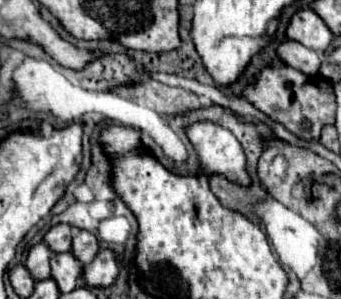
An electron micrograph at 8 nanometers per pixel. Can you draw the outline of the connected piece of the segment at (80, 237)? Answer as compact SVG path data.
M75 229L75 231L73 231L73 247L71 247L71 251L73 251L73 257L75 257L79 263L83 263L83 265L91 263L91 259L93 259L93 257L97 255L97 251L99 251L97 237L95 237L93 233L89 233L89 231L79 231L79 229Z

